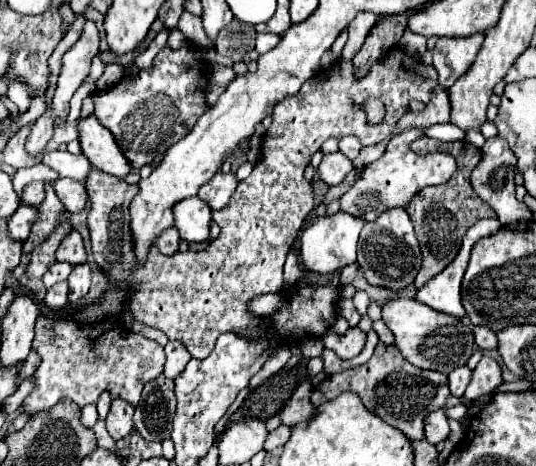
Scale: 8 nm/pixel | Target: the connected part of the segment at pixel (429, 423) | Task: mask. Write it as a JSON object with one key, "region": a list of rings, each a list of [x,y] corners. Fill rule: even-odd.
{"region":[[[436,410],[434,414],[428,414],[424,418],[424,434],[426,434],[424,438],[430,444],[438,444],[448,438],[450,428],[448,428],[448,418],[446,418],[444,410]]]}

